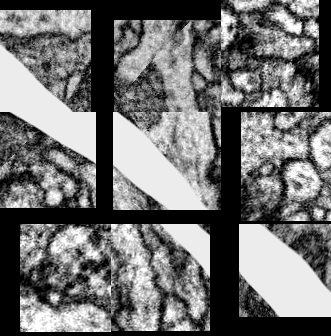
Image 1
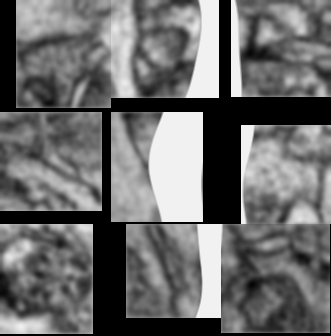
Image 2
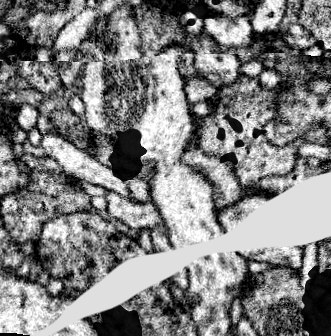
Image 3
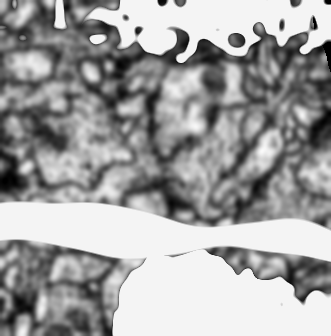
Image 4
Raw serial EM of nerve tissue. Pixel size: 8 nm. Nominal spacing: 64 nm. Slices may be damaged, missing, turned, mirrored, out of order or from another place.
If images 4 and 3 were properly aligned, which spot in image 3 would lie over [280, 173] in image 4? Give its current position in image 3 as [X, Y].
[50, 172]

